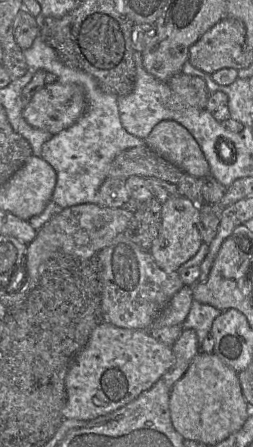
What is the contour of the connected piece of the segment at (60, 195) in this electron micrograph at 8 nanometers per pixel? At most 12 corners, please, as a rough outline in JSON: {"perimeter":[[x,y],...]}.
{"perimeter":[[37,36],[31,71],[85,91],[86,109],[42,147],[59,208],[96,203],[112,161],[146,146],[118,97]]}

